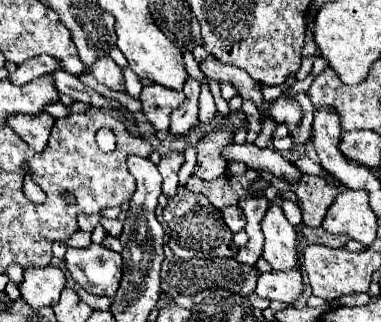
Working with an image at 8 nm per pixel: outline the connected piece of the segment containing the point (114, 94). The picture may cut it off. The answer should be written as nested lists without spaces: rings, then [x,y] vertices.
[[[85,70],[85,74],[81,76],[81,82],[89,84],[89,86],[91,86],[93,90],[97,90],[99,94],[105,94],[105,98],[113,98],[113,100],[117,100],[123,108],[127,108],[127,110],[131,110],[131,112],[139,112],[139,110],[141,110],[141,100],[139,100],[139,98],[131,96],[127,90],[117,92],[117,90],[111,90],[111,88],[107,88],[107,86],[101,86],[97,80],[91,78],[91,74],[89,74],[87,70]]]

